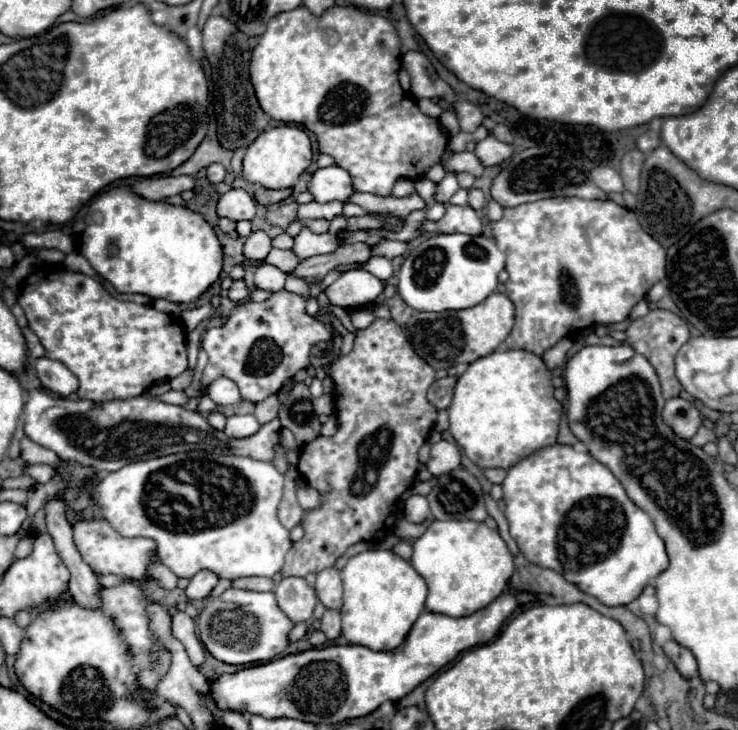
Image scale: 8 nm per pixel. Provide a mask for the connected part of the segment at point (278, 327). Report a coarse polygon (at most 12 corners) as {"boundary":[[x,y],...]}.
{"boundary":[[305,298],[241,302],[203,336],[201,386],[261,402],[331,332]]}

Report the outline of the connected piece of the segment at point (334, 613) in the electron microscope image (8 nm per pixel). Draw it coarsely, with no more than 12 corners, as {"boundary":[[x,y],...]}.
{"boundary":[[325,610],[321,630],[327,640],[341,636],[339,610]]}

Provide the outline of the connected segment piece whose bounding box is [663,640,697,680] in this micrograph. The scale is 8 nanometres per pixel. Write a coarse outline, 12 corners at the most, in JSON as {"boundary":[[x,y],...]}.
{"boundary":[[675,640],[663,644],[665,656],[683,678],[697,676],[695,656]]}

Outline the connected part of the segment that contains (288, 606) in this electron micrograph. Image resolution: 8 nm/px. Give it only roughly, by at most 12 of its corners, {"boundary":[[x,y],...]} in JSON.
{"boundary":[[283,578],[279,608],[295,624],[311,620],[315,588],[305,578]]}

